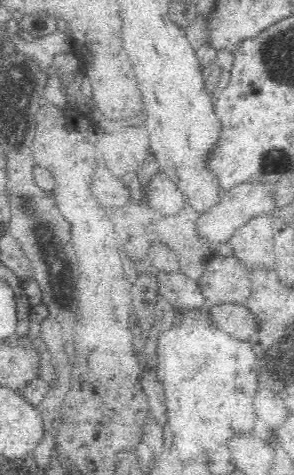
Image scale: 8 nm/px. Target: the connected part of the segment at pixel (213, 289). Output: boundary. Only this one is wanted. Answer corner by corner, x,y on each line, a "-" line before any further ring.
215,260
215,264
207,264
199,288
203,288
207,304
239,304
239,300
247,300
247,292
251,292
251,276
247,276
235,260

